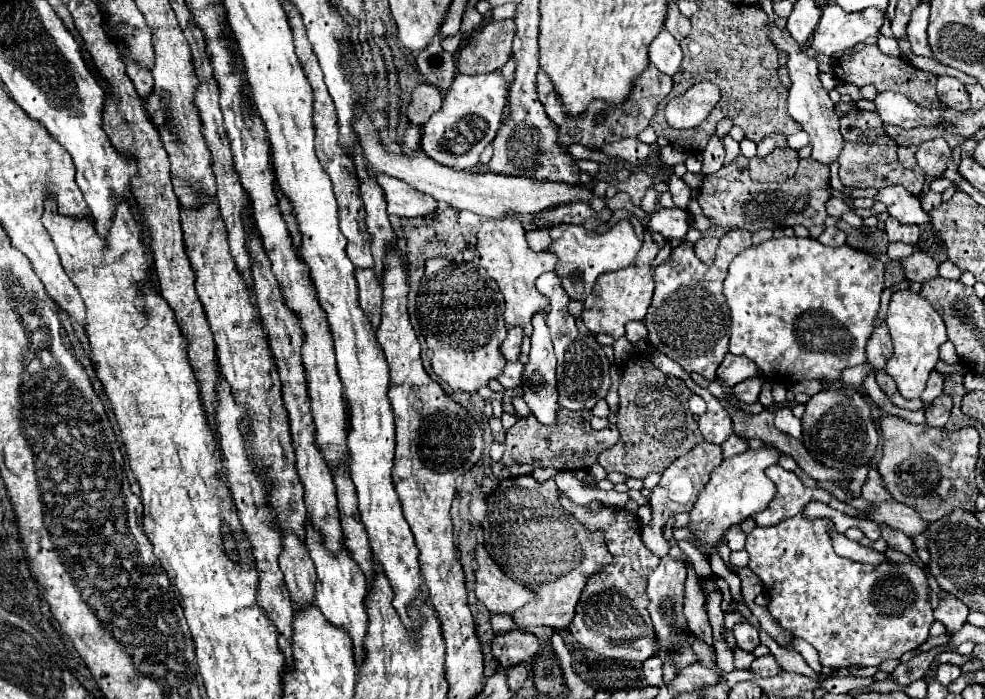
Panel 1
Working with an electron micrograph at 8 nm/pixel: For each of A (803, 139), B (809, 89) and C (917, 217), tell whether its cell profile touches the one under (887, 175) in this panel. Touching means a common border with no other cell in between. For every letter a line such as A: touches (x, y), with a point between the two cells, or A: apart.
A: apart
B: touches (842, 137)
C: touches (901, 186)

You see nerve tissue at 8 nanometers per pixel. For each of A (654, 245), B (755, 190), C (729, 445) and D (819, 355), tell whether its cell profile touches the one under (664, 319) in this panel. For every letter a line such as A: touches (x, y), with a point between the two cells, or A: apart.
A: touches (652, 294)
B: touches (717, 247)
C: apart
D: touches (726, 298)

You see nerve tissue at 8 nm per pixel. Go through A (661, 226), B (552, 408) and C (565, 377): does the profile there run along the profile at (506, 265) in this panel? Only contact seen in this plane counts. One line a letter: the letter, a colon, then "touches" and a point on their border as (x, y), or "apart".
A: apart
B: touches (532, 318)
C: touches (542, 292)

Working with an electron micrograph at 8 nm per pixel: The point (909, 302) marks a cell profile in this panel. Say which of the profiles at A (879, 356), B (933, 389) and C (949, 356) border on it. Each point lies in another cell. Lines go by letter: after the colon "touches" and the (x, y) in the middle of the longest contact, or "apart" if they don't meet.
A: touches (890, 343)
B: touches (926, 382)
C: touches (939, 349)

